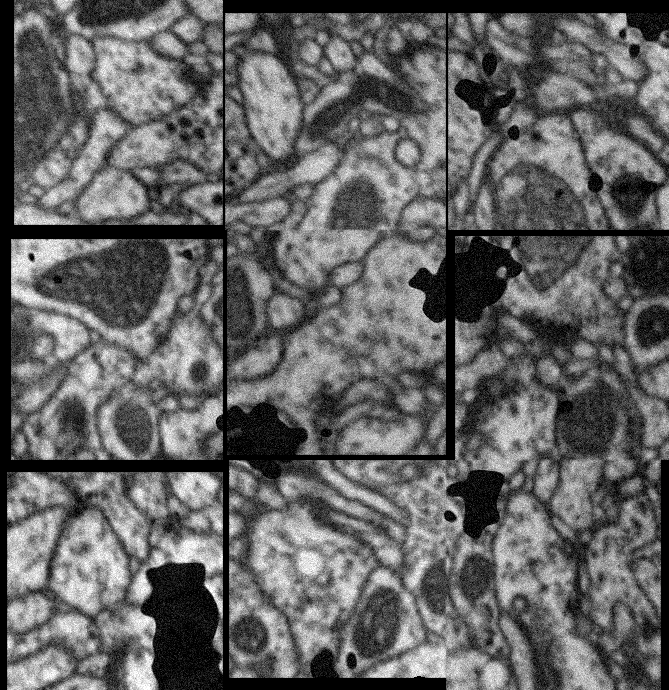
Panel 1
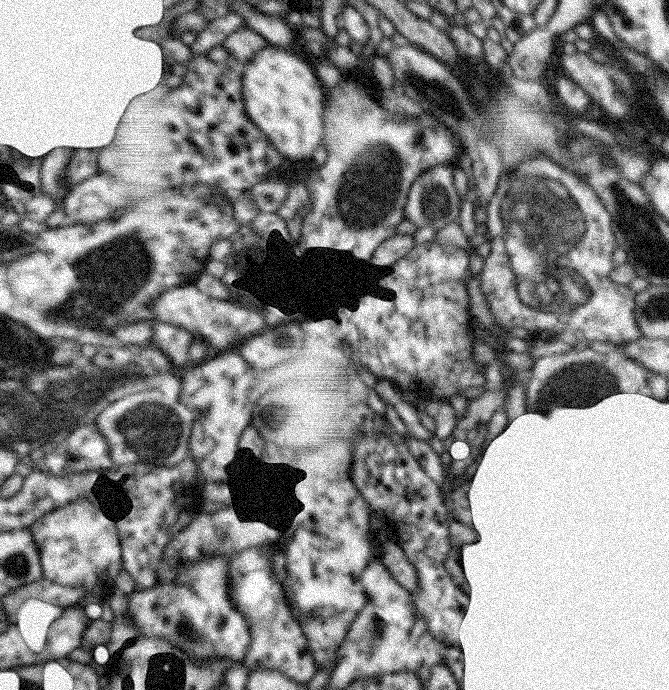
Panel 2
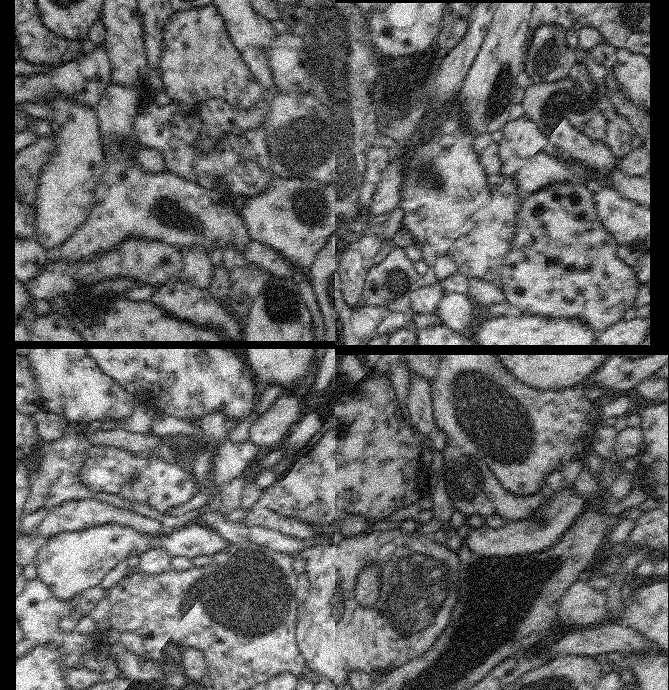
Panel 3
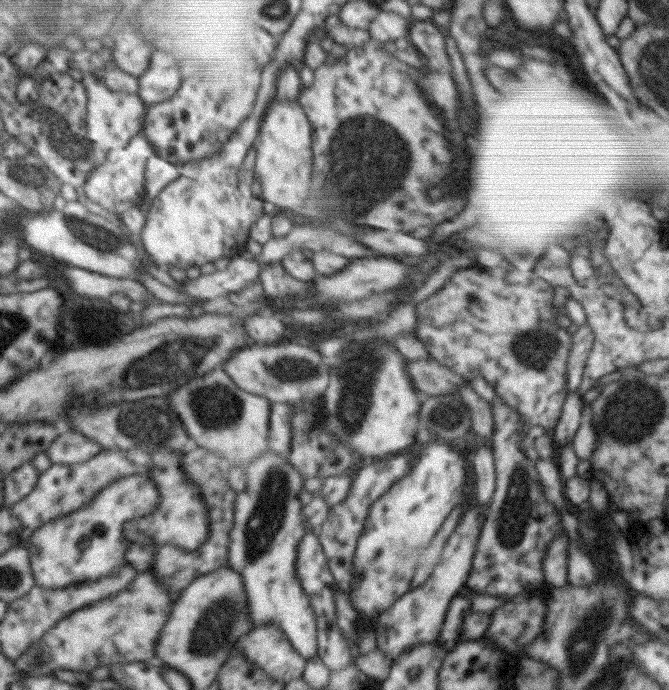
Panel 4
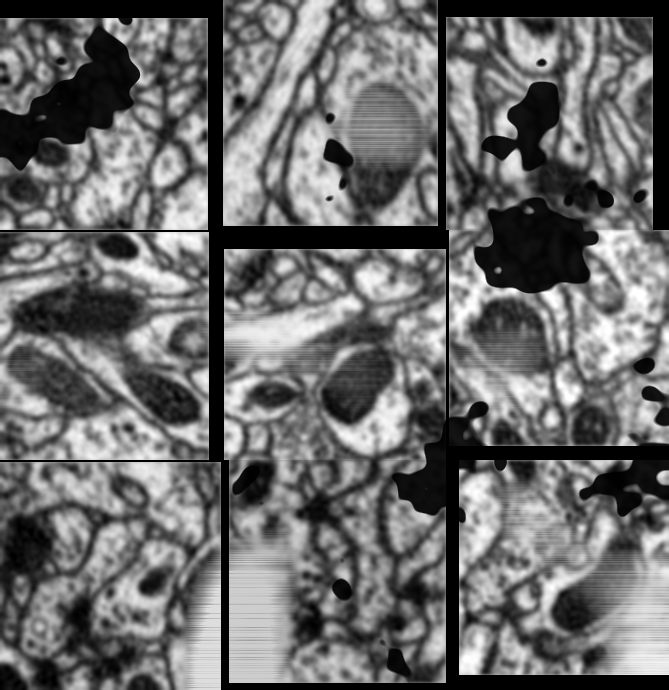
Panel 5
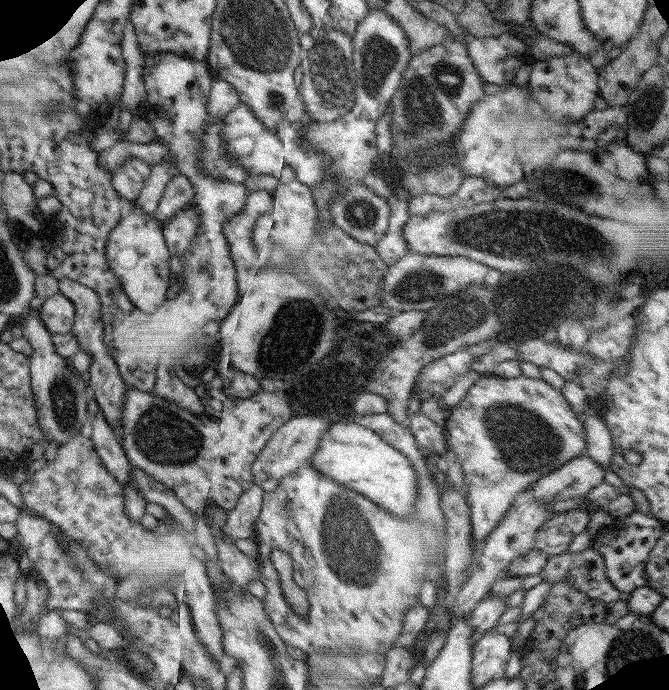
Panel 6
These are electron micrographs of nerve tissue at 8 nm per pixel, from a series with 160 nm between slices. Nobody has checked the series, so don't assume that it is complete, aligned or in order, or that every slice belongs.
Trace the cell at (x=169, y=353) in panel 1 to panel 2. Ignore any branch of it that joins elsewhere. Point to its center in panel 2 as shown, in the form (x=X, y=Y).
(x=224, y=324)

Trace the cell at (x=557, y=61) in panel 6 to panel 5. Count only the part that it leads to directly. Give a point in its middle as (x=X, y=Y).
(x=3, y=468)

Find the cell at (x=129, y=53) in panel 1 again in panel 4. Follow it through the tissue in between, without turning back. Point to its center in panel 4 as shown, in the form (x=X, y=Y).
(x=164, y=77)

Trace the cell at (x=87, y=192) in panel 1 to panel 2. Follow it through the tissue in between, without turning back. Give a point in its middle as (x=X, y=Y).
(x=96, y=199)

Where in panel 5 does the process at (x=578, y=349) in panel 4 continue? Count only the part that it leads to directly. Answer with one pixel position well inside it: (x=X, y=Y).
(x=552, y=295)

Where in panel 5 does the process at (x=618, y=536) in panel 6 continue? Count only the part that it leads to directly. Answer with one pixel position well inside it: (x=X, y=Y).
(x=144, y=61)

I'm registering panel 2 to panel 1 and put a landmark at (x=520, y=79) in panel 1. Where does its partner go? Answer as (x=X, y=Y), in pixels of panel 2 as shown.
(x=517, y=64)

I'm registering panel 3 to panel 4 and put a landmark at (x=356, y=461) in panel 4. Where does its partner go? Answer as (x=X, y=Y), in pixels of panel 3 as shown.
(x=249, y=333)

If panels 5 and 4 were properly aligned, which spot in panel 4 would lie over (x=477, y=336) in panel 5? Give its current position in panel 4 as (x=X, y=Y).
(x=503, y=350)

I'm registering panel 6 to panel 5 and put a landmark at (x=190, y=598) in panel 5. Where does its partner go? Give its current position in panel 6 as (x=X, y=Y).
(x=348, y=41)

